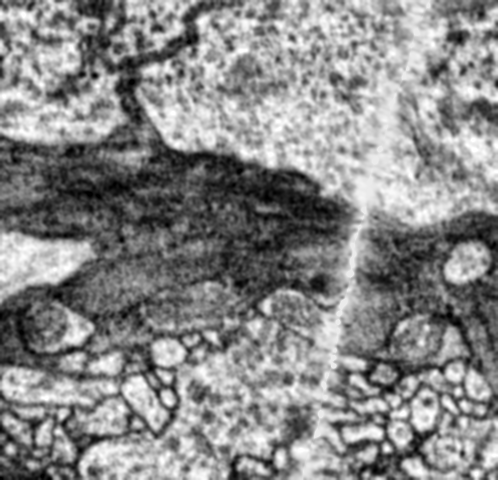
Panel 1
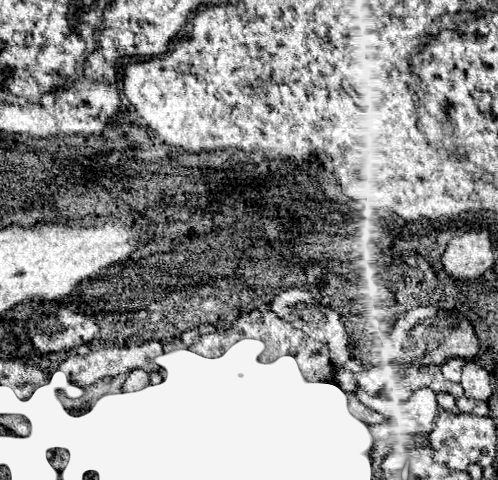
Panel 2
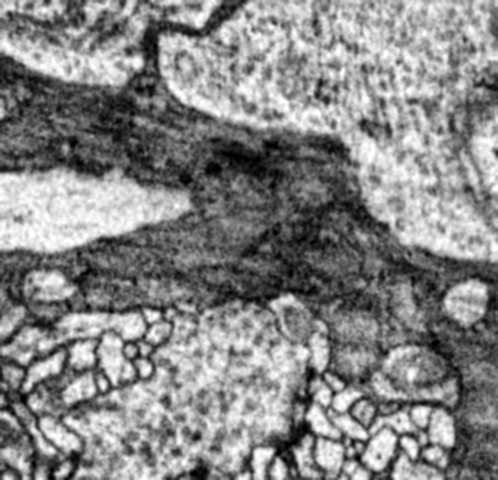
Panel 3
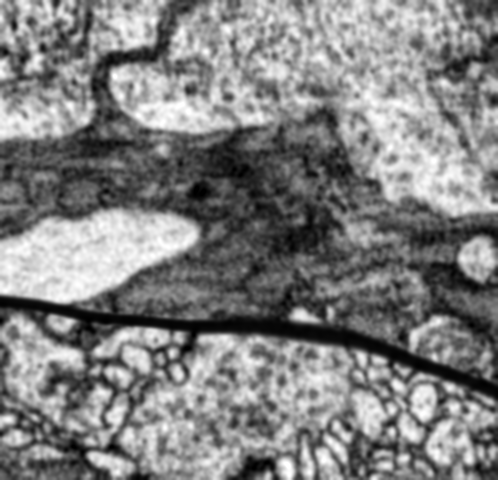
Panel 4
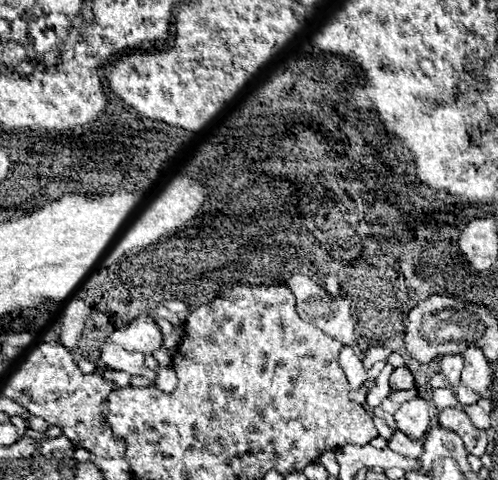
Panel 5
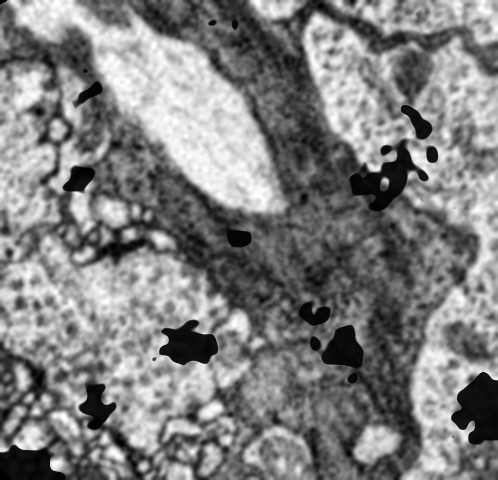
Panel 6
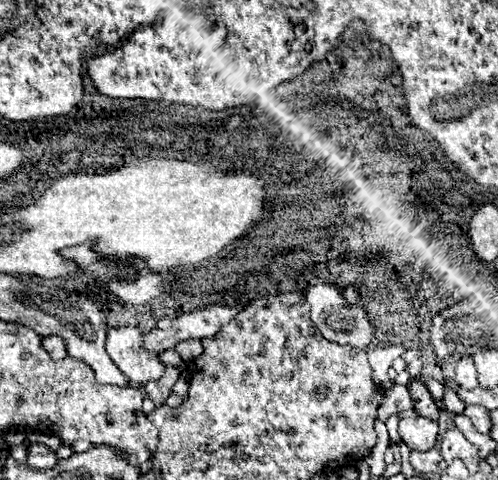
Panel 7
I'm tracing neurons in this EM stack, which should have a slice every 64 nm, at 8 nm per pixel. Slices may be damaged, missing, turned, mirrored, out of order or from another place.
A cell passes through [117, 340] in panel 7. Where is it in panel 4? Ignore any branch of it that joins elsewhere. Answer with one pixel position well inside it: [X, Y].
[139, 359]

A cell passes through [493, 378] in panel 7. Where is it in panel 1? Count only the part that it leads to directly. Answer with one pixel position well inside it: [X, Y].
[478, 388]

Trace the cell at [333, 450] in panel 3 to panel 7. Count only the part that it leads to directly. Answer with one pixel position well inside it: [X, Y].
[271, 403]

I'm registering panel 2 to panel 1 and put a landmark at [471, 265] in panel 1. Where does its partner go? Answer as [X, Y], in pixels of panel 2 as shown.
[469, 265]

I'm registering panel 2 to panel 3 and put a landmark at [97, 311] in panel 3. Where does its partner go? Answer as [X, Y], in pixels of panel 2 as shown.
[115, 348]

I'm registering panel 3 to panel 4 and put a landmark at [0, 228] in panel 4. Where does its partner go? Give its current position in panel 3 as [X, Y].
[15, 157]

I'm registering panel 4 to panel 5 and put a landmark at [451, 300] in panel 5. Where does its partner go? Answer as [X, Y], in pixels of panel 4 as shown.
[453, 314]

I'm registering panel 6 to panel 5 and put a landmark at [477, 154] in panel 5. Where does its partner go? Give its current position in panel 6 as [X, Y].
[442, 396]

